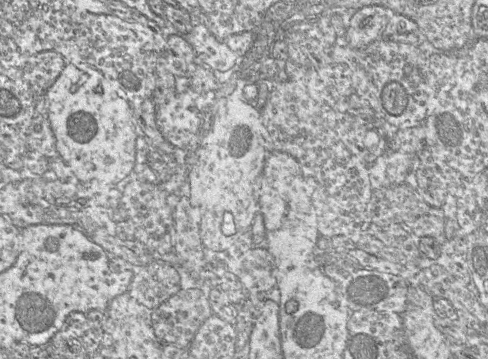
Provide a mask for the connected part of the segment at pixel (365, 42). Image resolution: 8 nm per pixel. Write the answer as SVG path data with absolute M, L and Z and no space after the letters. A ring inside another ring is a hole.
M366 6L356 10L352 14L352 18L347 28L347 41L352 48L363 48L382 38L382 30L384 29L389 15L392 12L381 6Z

